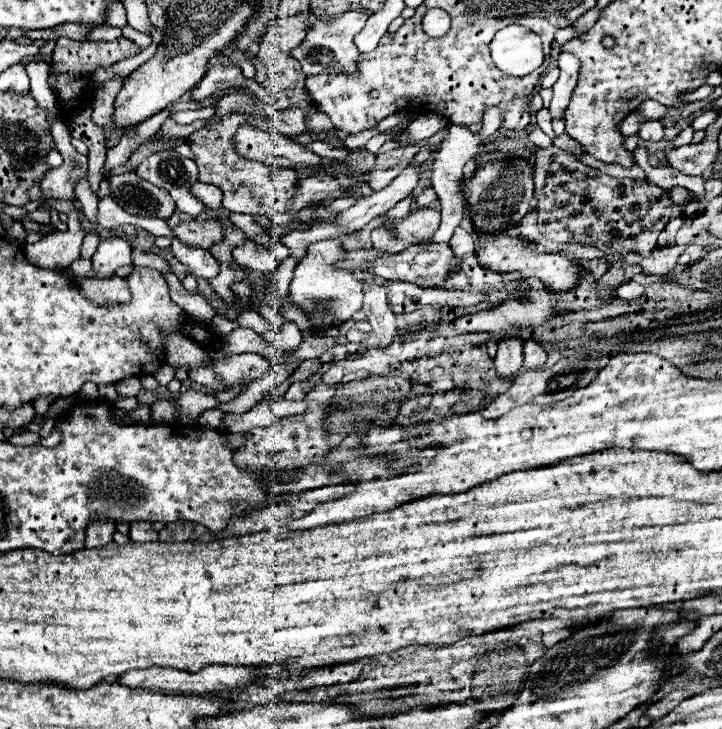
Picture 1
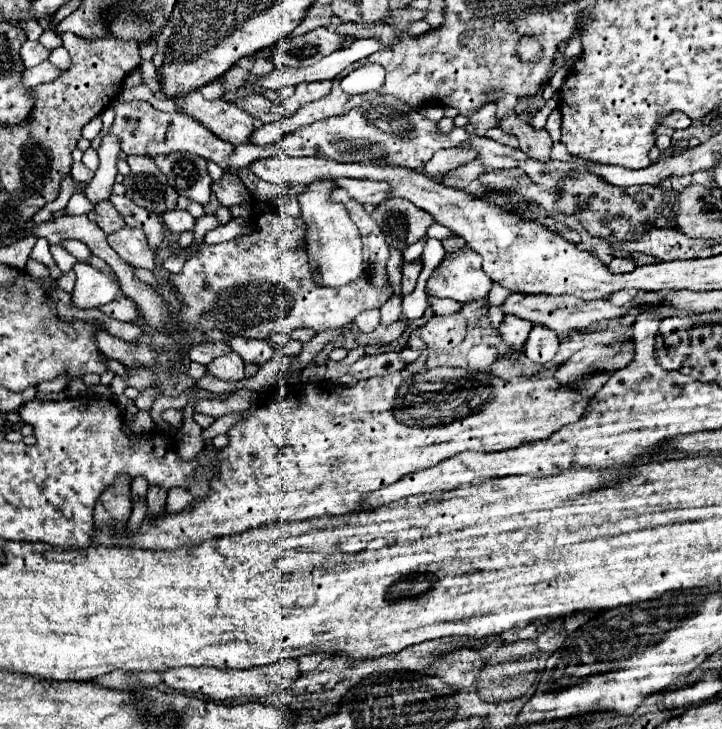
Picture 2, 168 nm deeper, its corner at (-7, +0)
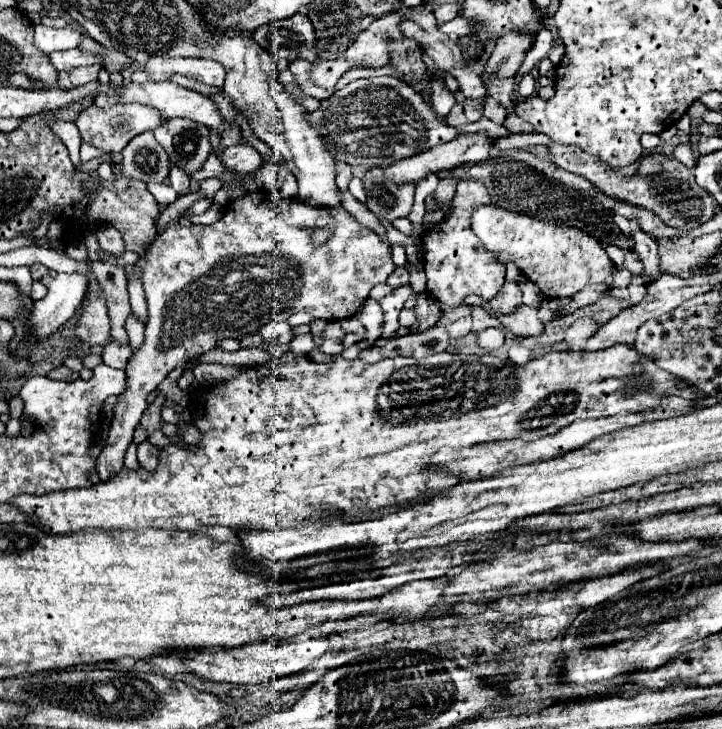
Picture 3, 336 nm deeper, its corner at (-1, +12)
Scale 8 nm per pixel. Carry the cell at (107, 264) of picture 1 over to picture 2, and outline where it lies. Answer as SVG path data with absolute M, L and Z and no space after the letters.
M76 262L74 272L76 272L76 286L72 298L74 304L80 308L98 308L114 300L120 292L118 280L112 274L98 270L86 262Z

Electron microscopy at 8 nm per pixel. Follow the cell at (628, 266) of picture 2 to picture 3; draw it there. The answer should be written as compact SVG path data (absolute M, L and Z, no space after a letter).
M630 250L626 254L626 260L624 260L624 268L628 268L632 274L642 274L644 268L642 268L642 260L638 260L638 254L634 250Z

